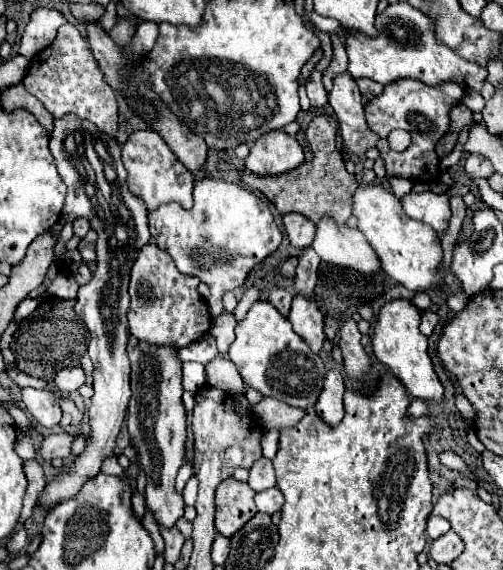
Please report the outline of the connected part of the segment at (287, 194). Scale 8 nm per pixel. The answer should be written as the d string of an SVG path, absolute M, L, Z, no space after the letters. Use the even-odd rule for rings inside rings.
M330 115L314 117L306 129L306 139L314 149L314 159L310 163L302 163L298 169L274 177L258 177L244 171L242 181L262 191L282 215L294 211L294 213L302 213L314 223L318 223L322 217L330 217L338 225L344 225L346 219L352 215L350 195L354 193L354 187L358 187L358 181L354 173L348 173L344 169L342 153L336 149L336 133L338 133L338 123L334 117Z

